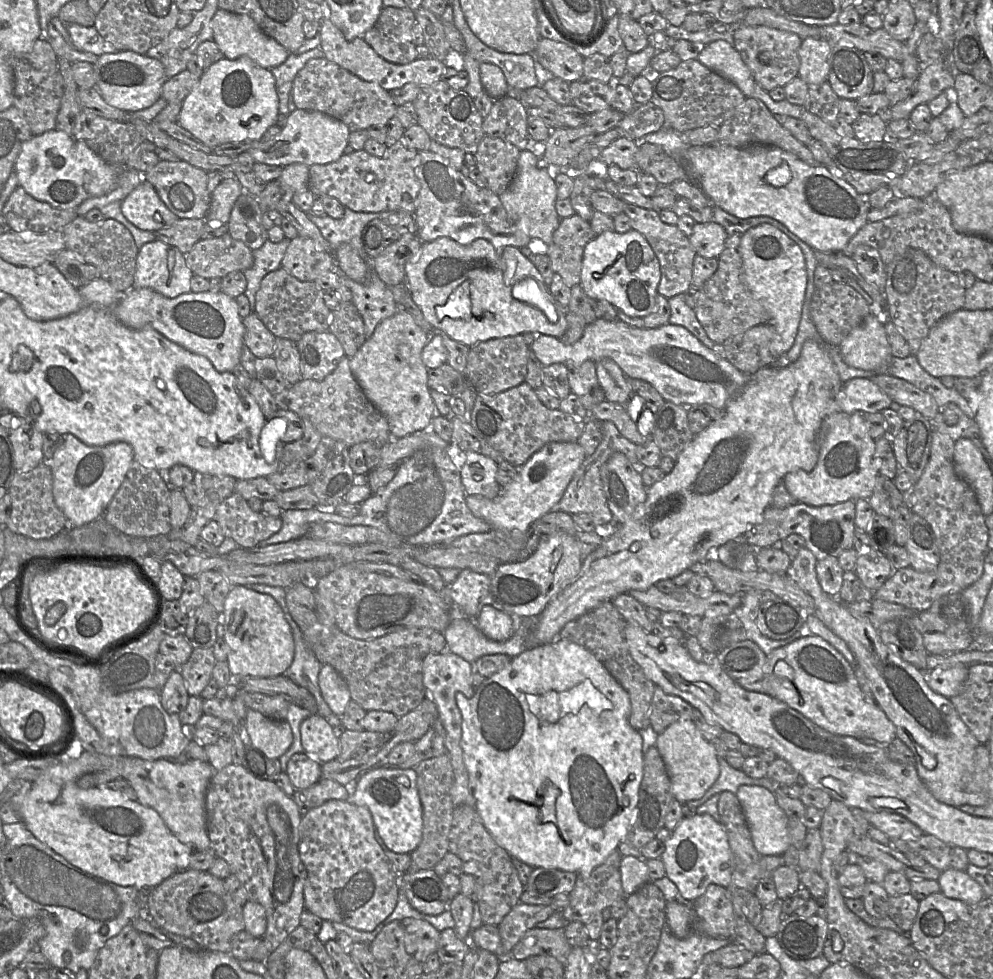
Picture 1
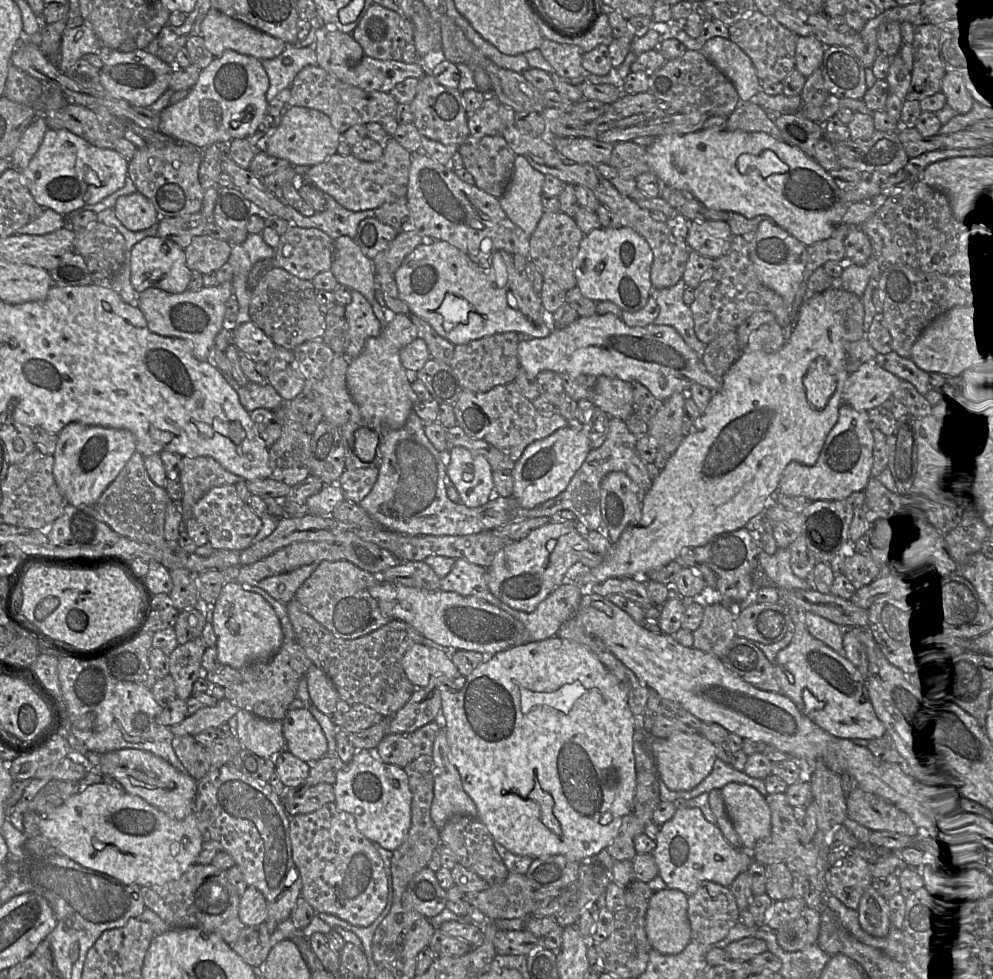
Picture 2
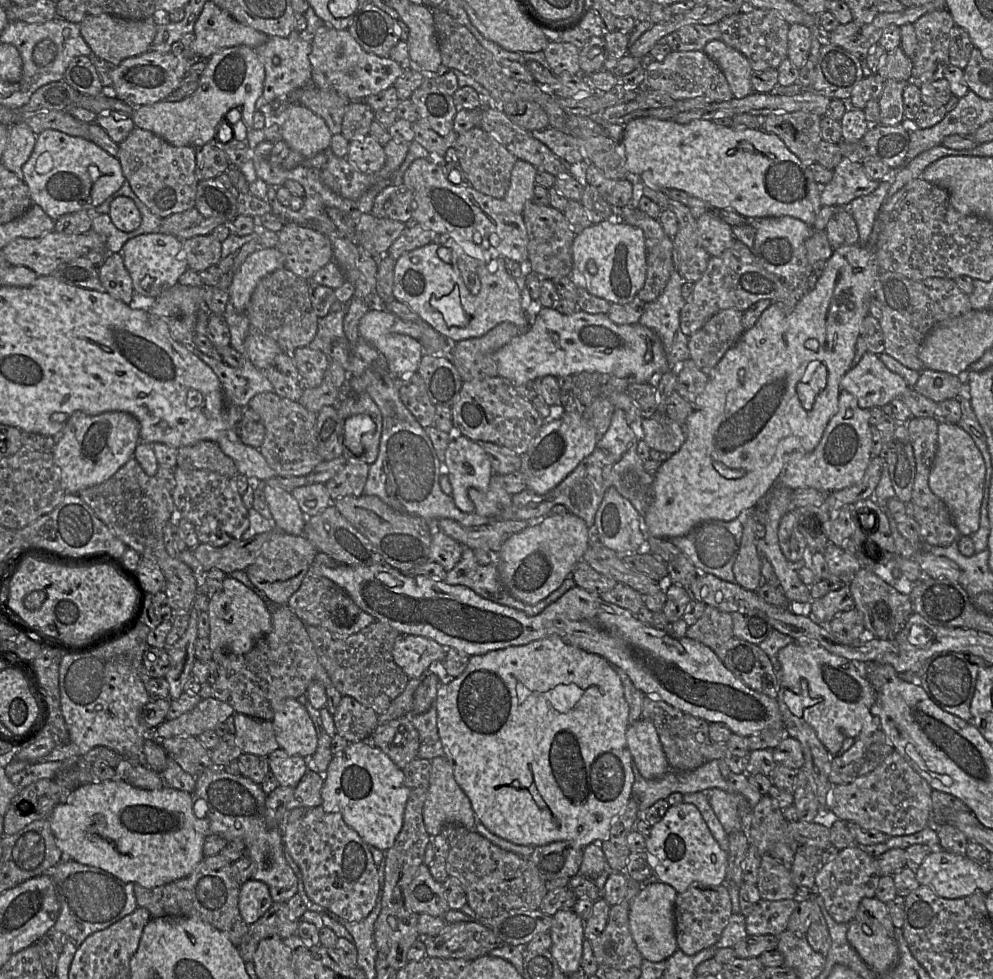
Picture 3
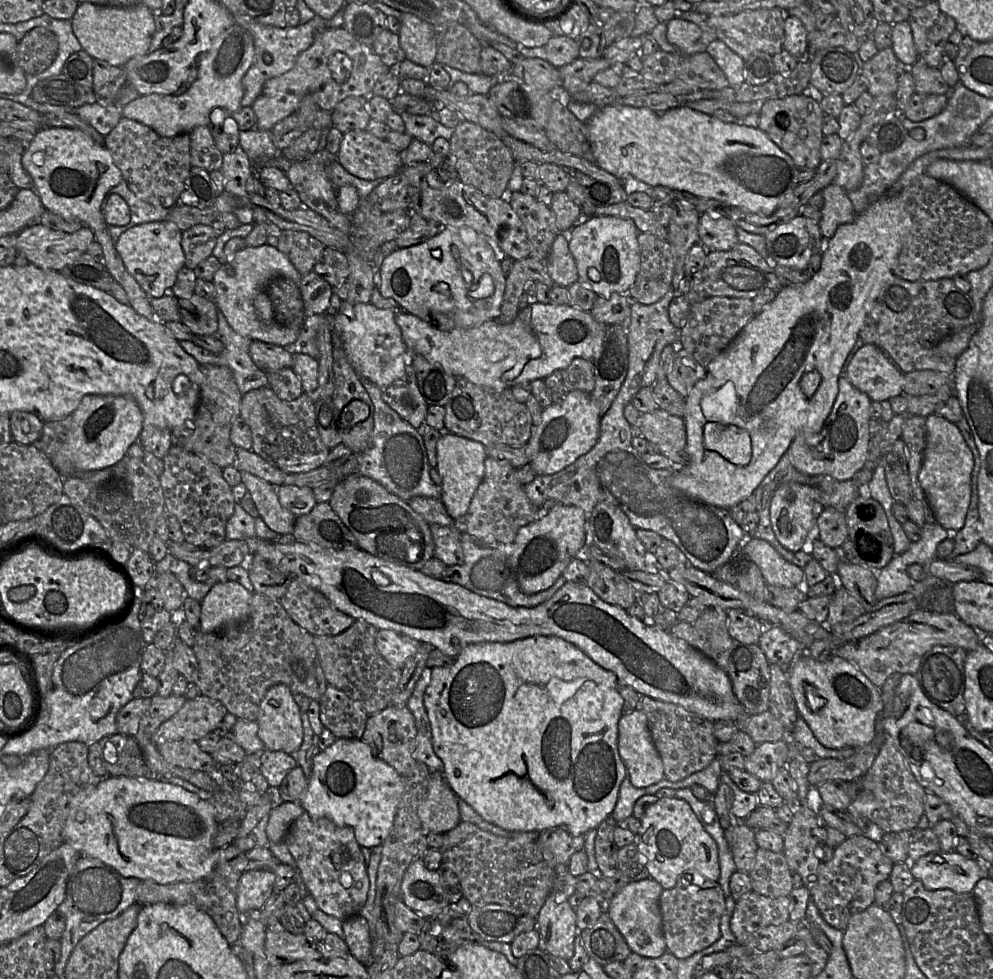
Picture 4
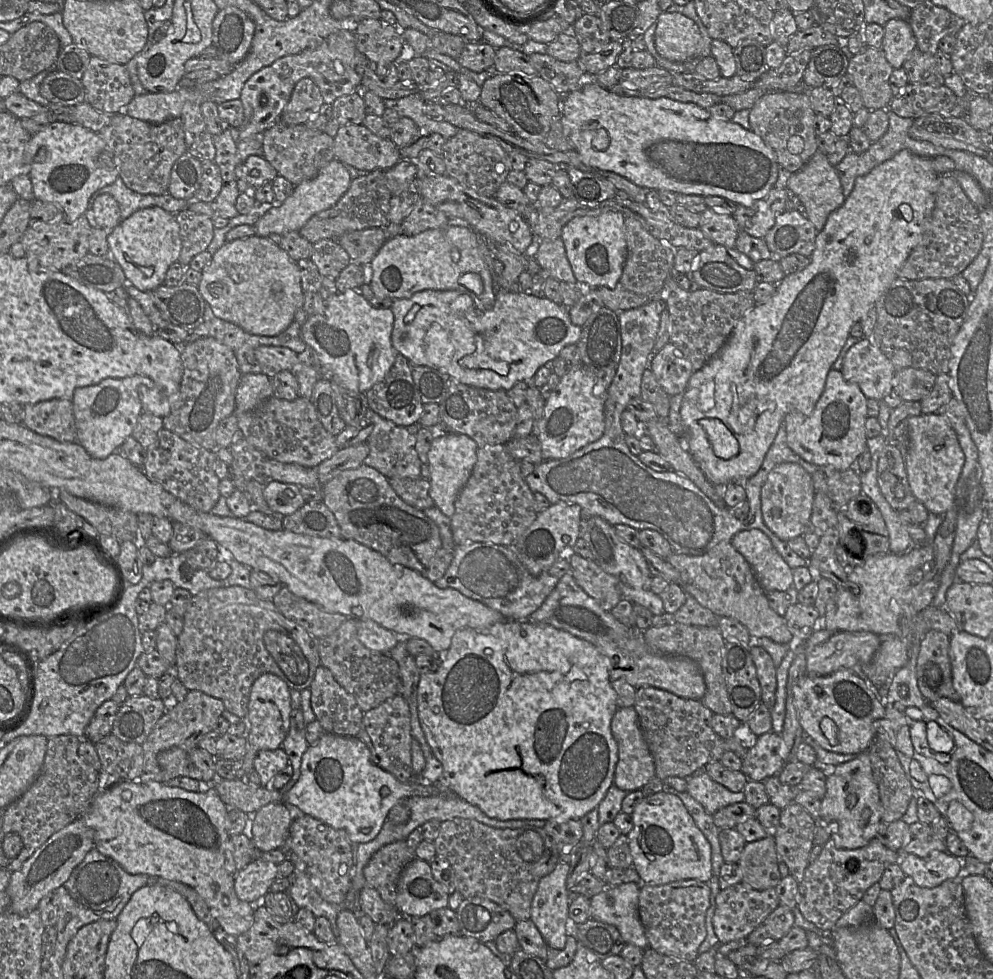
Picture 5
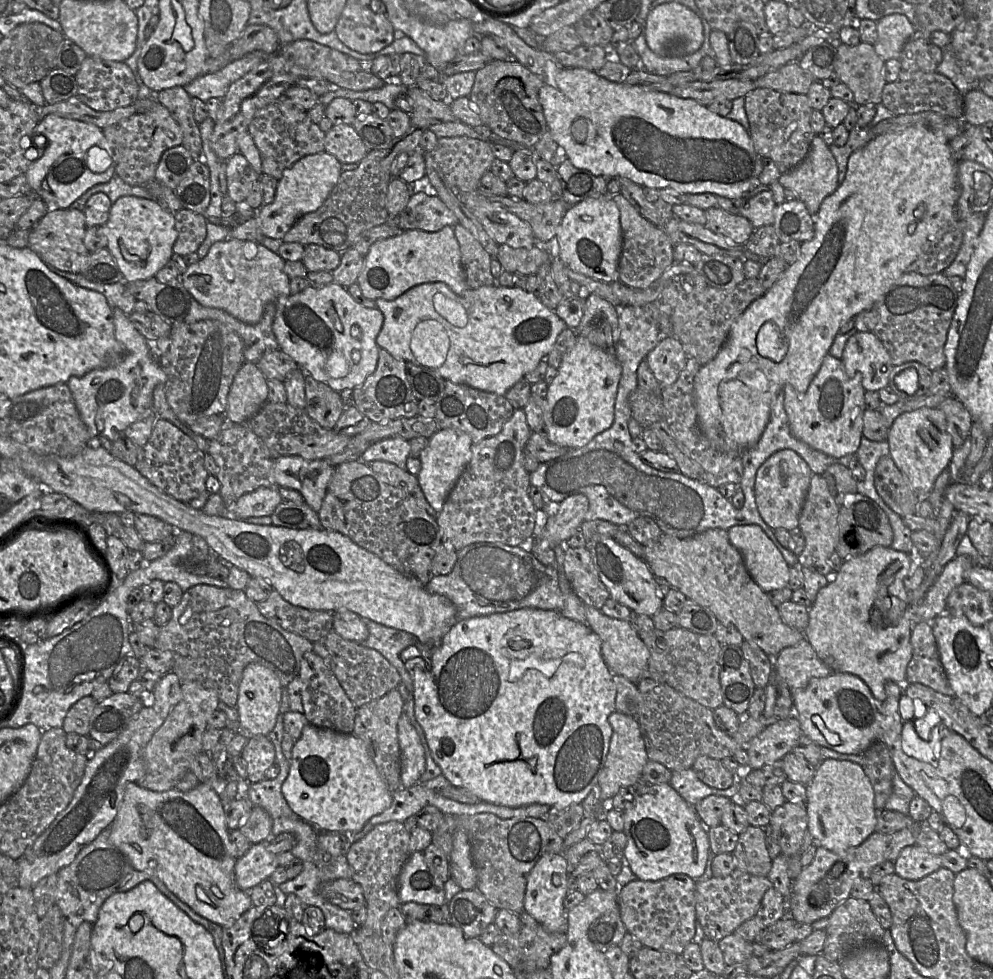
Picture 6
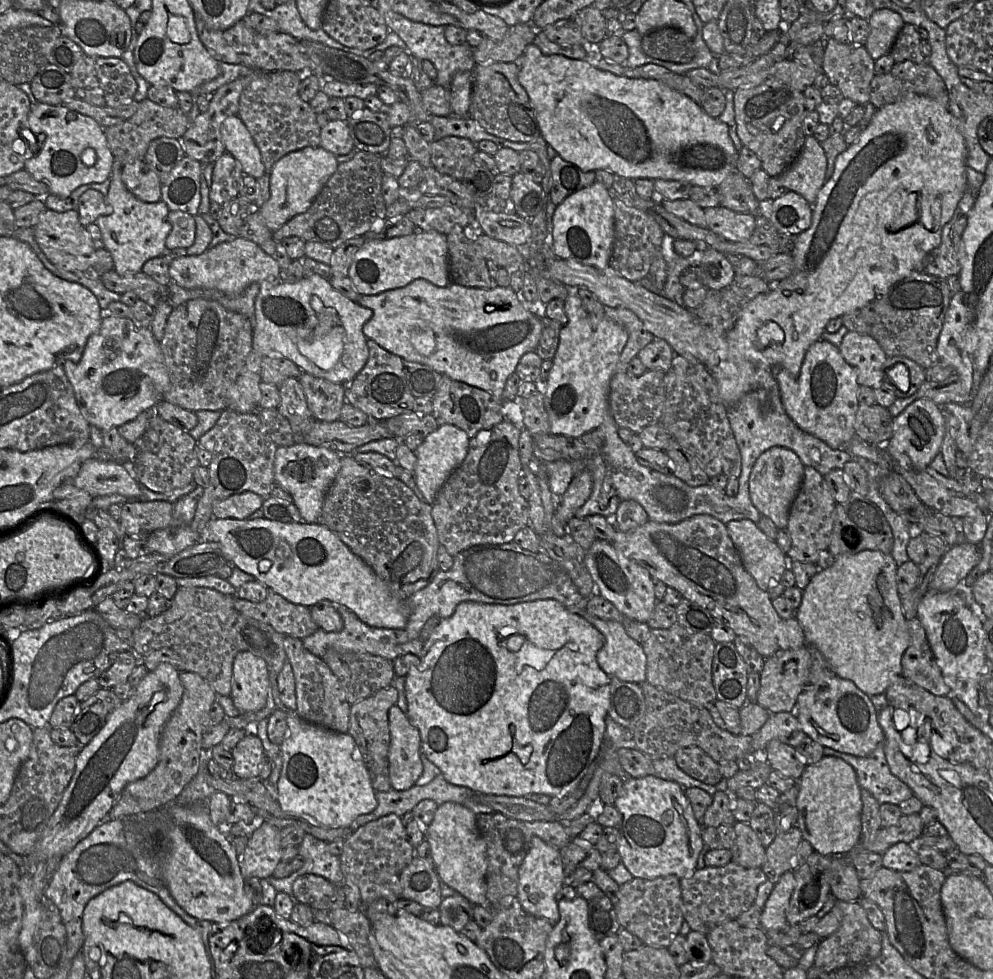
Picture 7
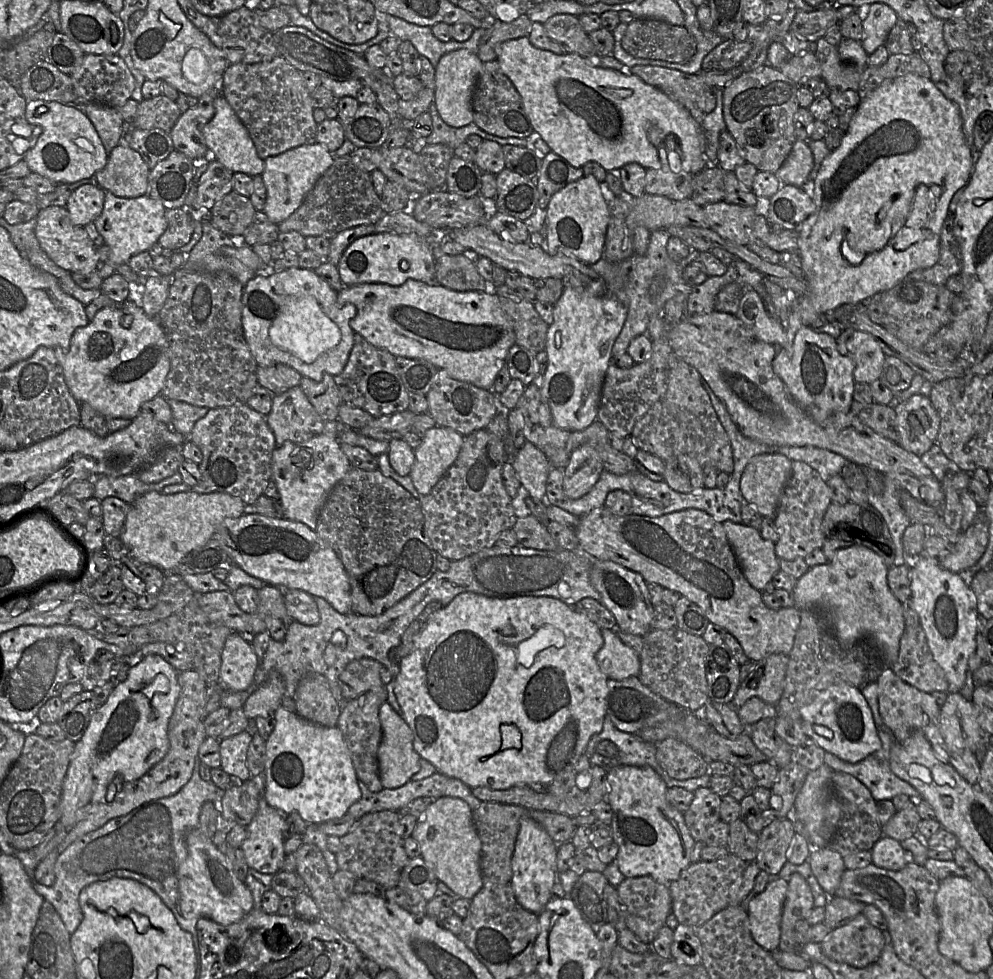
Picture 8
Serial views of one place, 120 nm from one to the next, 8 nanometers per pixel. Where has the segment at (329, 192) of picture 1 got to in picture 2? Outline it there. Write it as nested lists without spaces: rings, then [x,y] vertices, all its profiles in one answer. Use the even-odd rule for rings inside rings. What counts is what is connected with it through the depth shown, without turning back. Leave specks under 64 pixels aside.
[[[389,137],[384,143],[383,156],[376,162],[361,161],[353,154],[344,156],[336,153],[326,161],[312,166],[302,177],[306,183],[331,195],[350,211],[375,210],[385,203],[407,197],[411,163],[412,153],[393,137]]]

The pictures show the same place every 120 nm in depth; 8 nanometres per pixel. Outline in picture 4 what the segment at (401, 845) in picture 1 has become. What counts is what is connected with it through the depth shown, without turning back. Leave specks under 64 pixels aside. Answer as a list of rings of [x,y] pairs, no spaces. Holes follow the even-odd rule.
[[[337,738],[312,759],[312,773],[305,796],[299,802],[313,818],[326,817],[339,827],[353,829],[361,847],[382,846],[389,836],[398,805],[405,791],[402,776],[376,758],[368,743]]]

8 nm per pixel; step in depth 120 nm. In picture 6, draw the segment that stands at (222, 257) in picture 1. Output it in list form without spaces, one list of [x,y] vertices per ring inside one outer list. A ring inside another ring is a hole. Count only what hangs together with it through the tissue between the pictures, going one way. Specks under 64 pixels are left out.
[[[181,208],[174,212],[175,229],[178,236],[173,253],[184,256],[196,252],[207,234],[207,220],[200,214]]]

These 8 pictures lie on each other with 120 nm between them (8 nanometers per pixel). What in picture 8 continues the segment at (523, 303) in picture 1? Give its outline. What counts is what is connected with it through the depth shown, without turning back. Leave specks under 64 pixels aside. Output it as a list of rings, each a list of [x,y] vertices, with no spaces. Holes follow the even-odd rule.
[[[374,233],[355,240],[343,253],[337,269],[344,287],[360,284],[401,286],[409,279],[439,284],[435,279],[435,260],[435,246],[430,239]]]

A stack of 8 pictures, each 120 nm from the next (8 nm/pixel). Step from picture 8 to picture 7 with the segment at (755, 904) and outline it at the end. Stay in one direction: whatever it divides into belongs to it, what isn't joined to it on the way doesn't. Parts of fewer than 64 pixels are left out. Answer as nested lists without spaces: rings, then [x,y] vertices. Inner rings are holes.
[[[793,871],[785,872],[767,899],[760,917],[760,927],[765,931],[779,931],[788,925],[787,910],[795,887]]]

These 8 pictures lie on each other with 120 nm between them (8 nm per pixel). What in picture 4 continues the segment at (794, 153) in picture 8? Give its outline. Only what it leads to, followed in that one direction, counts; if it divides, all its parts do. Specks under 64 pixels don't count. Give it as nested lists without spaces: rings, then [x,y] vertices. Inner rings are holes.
[[[831,183],[821,193],[824,204],[820,210],[821,219],[818,224],[823,238],[828,240],[840,225],[853,222],[857,215],[847,196],[847,191],[839,185]]]

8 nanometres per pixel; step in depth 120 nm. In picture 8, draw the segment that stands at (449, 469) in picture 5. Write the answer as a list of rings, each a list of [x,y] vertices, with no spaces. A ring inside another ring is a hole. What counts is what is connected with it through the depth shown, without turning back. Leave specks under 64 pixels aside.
[[[436,426],[425,433],[420,445],[414,449],[415,462],[409,473],[414,487],[421,496],[429,494],[454,463],[463,445],[463,438],[464,436],[455,430],[441,426]]]

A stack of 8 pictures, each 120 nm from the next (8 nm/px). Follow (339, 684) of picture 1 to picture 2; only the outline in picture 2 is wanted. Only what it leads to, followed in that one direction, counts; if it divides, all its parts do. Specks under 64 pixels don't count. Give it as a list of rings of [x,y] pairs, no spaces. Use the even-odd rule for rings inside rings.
[[[314,664],[307,670],[305,677],[309,695],[315,706],[324,714],[332,716],[340,699],[332,680]]]

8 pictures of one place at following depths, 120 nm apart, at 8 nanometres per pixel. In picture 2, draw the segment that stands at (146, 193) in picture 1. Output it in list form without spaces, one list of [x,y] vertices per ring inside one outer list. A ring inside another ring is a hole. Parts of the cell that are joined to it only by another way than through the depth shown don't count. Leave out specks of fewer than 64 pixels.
[[[138,191],[119,197],[113,209],[118,220],[131,231],[146,230],[160,220],[153,204]]]

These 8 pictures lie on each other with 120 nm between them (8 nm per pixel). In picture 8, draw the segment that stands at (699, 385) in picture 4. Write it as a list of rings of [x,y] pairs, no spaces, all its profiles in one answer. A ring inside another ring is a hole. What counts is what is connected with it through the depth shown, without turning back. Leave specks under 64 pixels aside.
[[[907,74],[885,81],[860,102],[856,115],[840,146],[831,151],[822,161],[818,174],[813,181],[812,199],[815,203],[815,210],[798,227],[798,254],[802,259],[804,279],[807,283],[806,293],[802,296],[791,295],[792,306],[790,307],[786,324],[783,324],[777,317],[768,312],[763,298],[754,289],[749,289],[744,293],[735,316],[740,319],[756,339],[778,345],[786,351],[791,351],[796,332],[802,326],[811,326],[820,315],[843,304],[863,303],[863,301],[866,301],[873,295],[889,290],[910,273],[933,266],[940,257],[940,235],[951,199],[960,188],[964,188],[967,185],[972,171],[973,157],[970,147],[965,140],[962,130],[962,118],[957,105],[947,99],[930,79],[916,74]]]

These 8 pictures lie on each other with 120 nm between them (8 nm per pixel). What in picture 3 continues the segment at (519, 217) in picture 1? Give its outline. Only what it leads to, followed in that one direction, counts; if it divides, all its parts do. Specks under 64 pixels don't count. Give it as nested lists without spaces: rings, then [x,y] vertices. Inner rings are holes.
[[[517,160],[511,174],[510,185],[504,201],[510,209],[521,214],[527,202],[533,201],[537,169],[524,160]]]

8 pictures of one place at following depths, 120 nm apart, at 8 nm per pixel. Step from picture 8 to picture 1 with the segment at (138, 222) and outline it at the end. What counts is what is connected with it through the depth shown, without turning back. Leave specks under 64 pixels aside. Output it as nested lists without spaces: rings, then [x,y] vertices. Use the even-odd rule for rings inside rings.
[[[154,240],[139,249],[134,287],[150,288],[165,297],[176,298],[191,292],[193,276],[185,256],[176,247]]]

